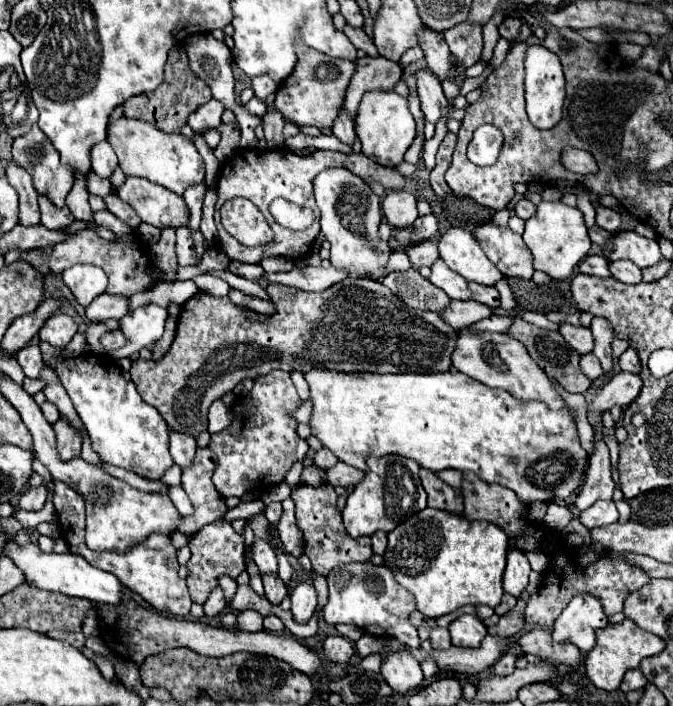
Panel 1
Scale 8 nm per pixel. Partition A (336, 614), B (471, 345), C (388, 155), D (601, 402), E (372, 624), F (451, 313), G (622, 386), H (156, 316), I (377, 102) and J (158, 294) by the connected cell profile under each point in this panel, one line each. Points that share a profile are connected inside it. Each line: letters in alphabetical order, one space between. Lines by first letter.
A E
B
C I
D G
F
H
J

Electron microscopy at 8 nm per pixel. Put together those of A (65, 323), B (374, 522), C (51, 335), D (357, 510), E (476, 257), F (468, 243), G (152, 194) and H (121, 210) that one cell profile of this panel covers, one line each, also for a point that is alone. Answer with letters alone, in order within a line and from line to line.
A C
B D
E F
G
H

